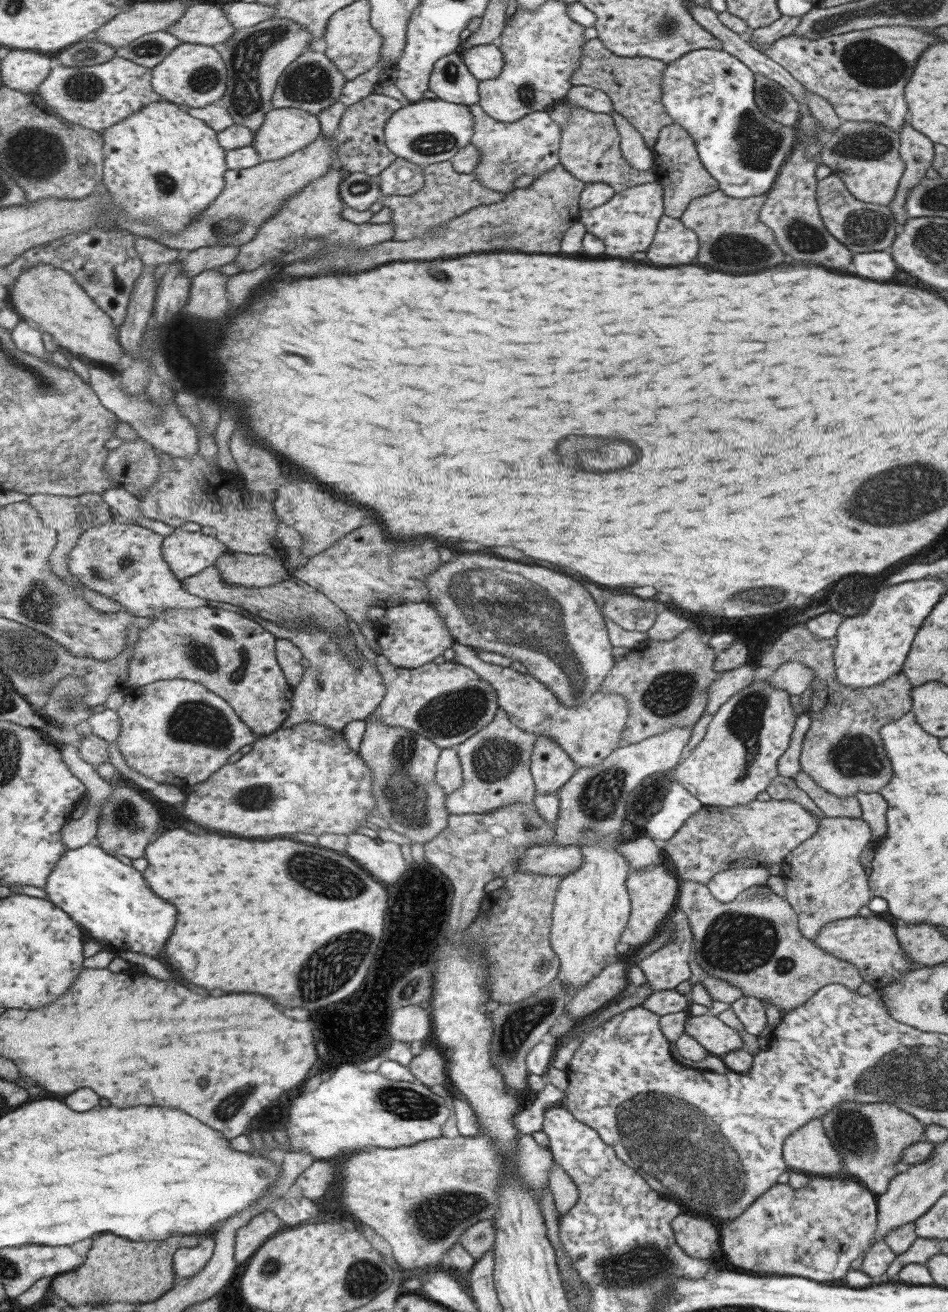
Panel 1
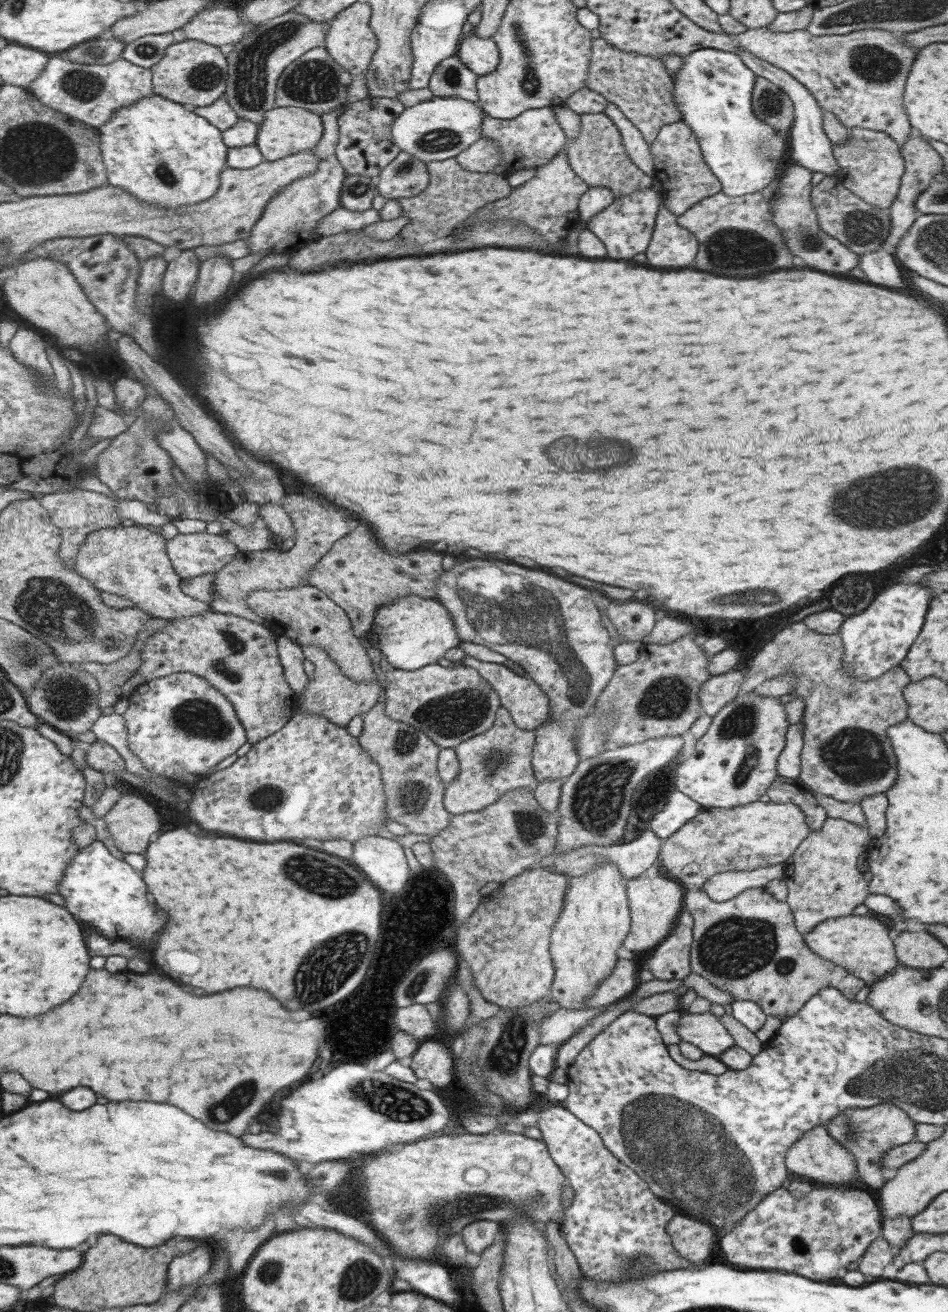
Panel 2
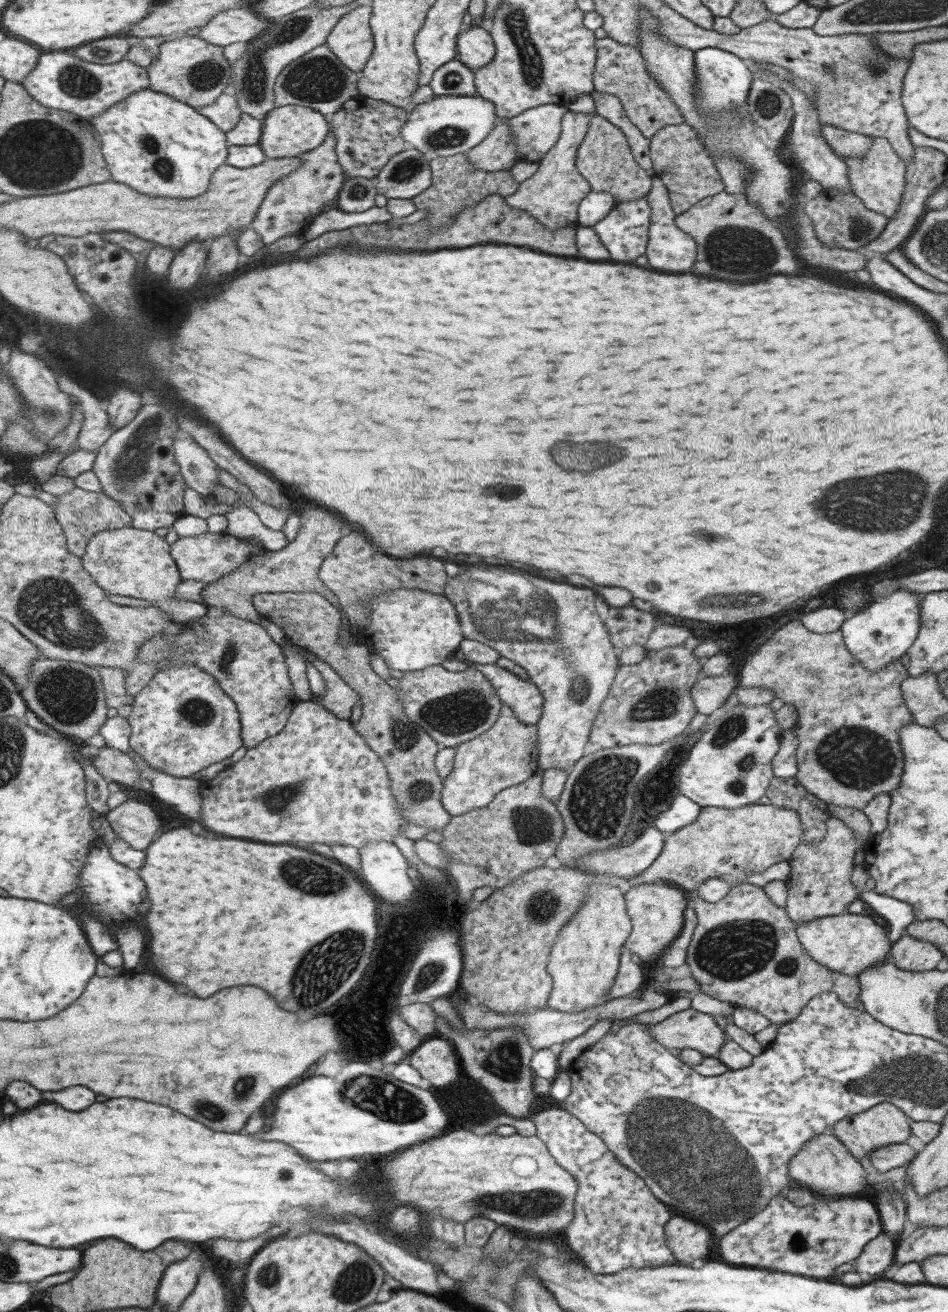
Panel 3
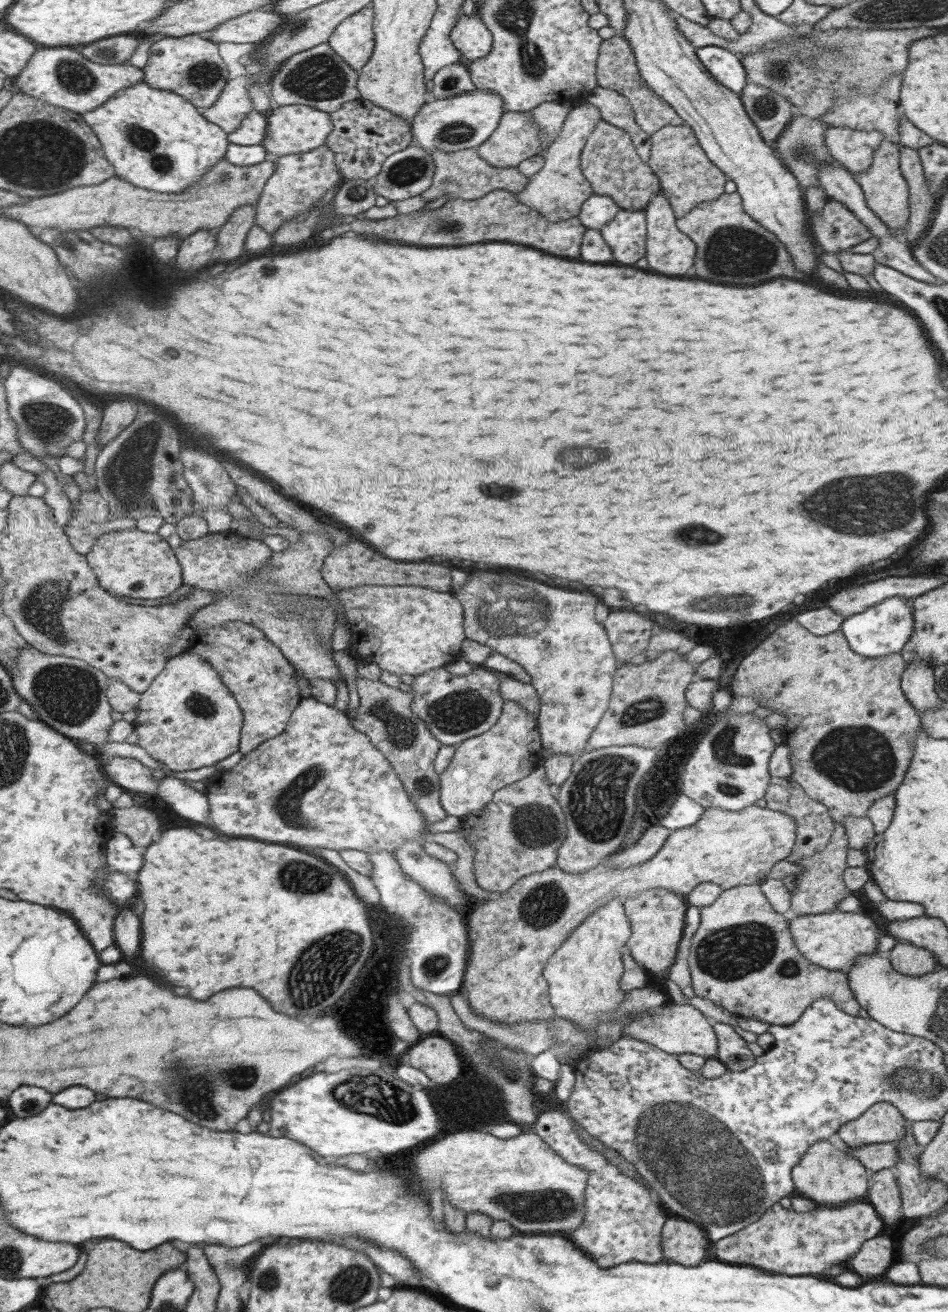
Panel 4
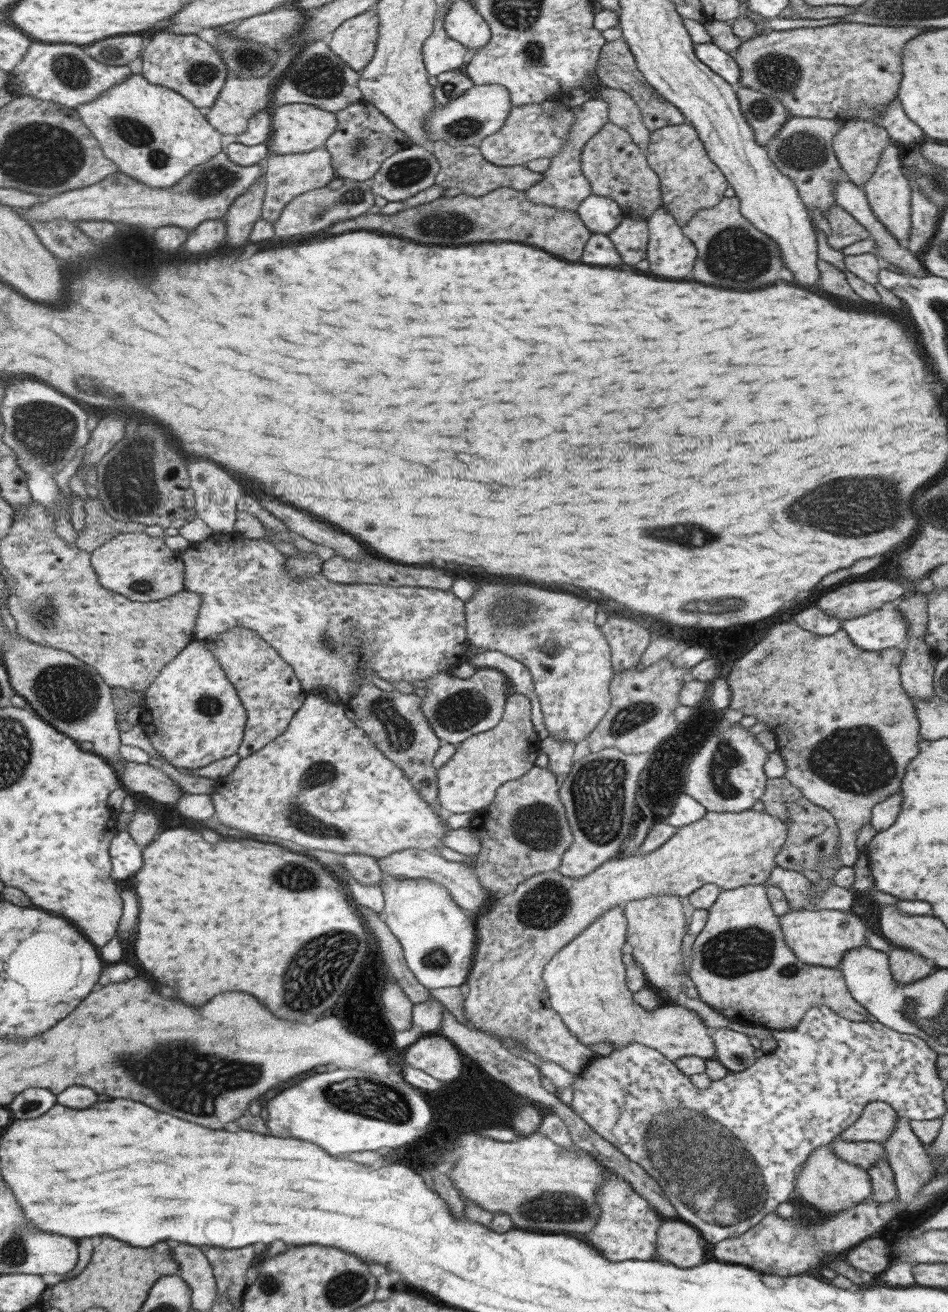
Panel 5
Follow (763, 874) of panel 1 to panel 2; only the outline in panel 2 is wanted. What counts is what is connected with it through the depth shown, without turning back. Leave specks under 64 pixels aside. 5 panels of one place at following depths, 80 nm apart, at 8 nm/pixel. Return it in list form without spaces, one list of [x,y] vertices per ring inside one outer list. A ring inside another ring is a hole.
[[[783,864],[743,872],[723,872],[710,876],[700,889],[713,901],[719,902],[733,898],[742,890],[764,887],[774,878],[783,876]]]

